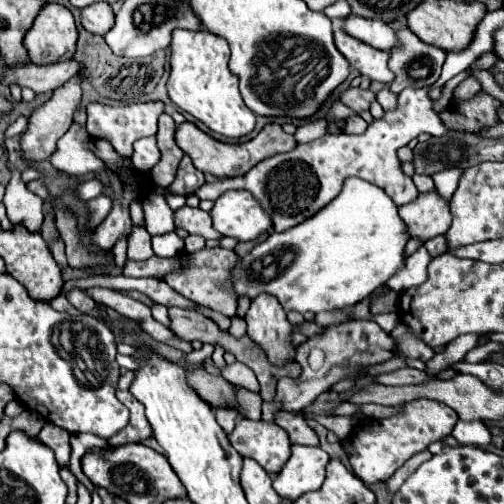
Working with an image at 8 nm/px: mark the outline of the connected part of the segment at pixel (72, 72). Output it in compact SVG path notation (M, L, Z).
M74 59L70 61L58 61L52 65L20 65L20 67L10 67L8 73L4 75L4 83L10 85L12 81L18 81L22 87L30 87L36 93L50 93L70 79L78 77L82 73L82 65Z

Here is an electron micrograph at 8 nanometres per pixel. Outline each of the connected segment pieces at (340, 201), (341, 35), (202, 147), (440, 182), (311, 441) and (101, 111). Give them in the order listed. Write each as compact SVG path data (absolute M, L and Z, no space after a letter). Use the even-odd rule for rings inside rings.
M352 177L346 179L340 195L316 215L284 233L270 233L266 241L258 243L248 255L240 257L230 273L232 289L238 299L248 297L250 301L262 293L268 293L278 299L286 313L298 311L302 315L316 315L332 309L344 309L366 299L404 265L404 245L408 239L410 237L406 235L406 227L398 217L398 207L392 203L392 199L388 199L380 187Z
M342 29L334 31L334 43L340 53L350 61L350 65L360 71L360 75L368 77L370 81L382 81L386 85L394 79L394 73L388 69L390 55L386 51L368 47L366 43L358 41Z
M188 121L176 127L174 139L176 139L176 145L192 159L196 169L200 169L202 173L210 173L214 177L238 177L238 175L244 175L256 163L260 163L262 159L268 159L268 157L278 155L278 153L288 153L288 151L292 151L296 147L294 137L284 133L278 123L268 123L252 141L242 143L242 145L220 143L220 141L212 139L210 135L202 133L194 123L188 123Z
M446 169L446 171L438 171L436 175L432 175L432 179L436 183L436 189L438 189L438 195L444 201L452 199L452 195L454 195L454 191L458 187L460 175L462 175L462 169Z
M280 411L280 415L276 415L276 423L284 427L292 445L318 447L318 435L306 425L302 415L284 415L284 411Z
M150 101L150 103L134 103L134 105L104 105L104 103L90 103L88 105L88 121L86 121L86 131L92 139L106 139L114 151L120 157L130 157L132 155L132 143L148 137L148 135L156 135L156 125L158 125L158 117L164 111L164 103L162 101Z

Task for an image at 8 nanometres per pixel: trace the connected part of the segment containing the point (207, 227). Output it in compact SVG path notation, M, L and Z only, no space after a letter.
M182 207L174 213L174 221L176 227L186 229L188 233L200 235L204 239L220 239L222 235L216 233L216 229L212 227L212 217L210 213L202 211L202 209L192 209L192 207Z

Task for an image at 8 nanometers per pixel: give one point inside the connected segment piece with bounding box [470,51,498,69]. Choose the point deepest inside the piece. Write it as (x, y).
(485, 61)

